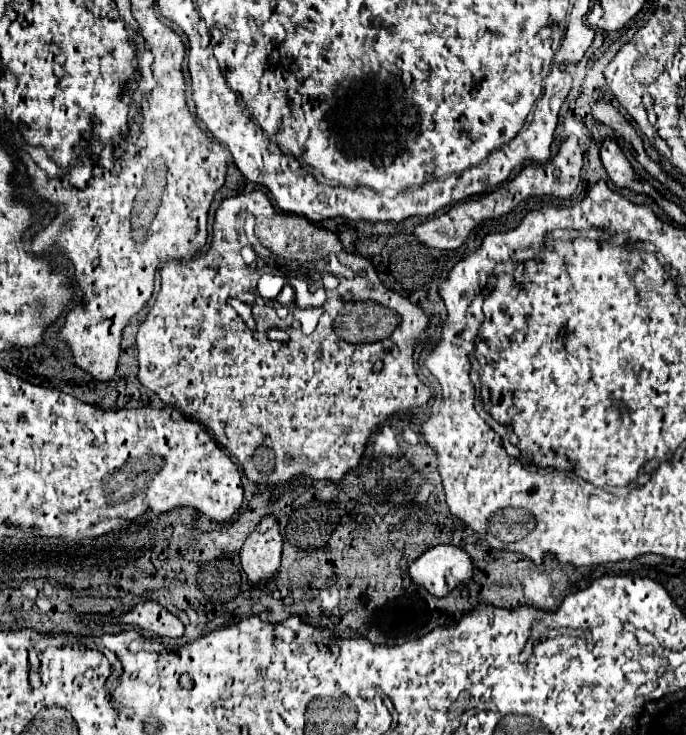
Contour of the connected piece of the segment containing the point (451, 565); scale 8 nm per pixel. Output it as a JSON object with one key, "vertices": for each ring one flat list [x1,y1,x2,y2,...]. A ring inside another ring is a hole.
{"vertices":[[444,544,426,550,410,566,410,574,432,596,444,598,462,580,472,576,472,564,470,564,470,556,464,550]]}

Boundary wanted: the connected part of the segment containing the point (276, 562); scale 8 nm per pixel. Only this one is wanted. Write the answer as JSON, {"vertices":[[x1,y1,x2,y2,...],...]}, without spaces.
{"vertices":[[268,514,260,520,254,532,248,534,240,550,240,562,250,582,270,580,272,574,280,568,282,554,282,536,278,520]]}

